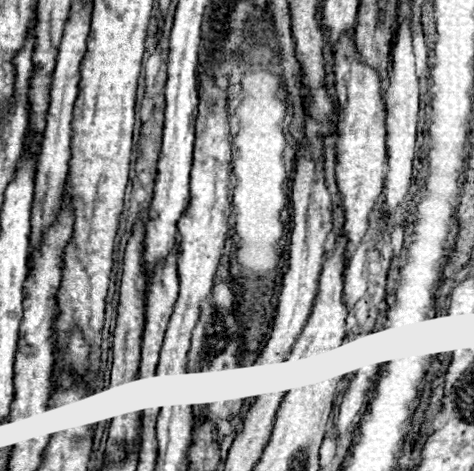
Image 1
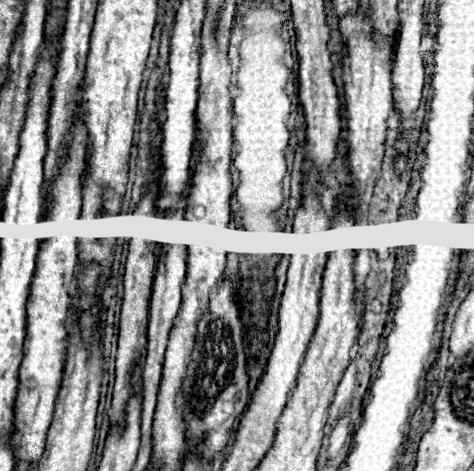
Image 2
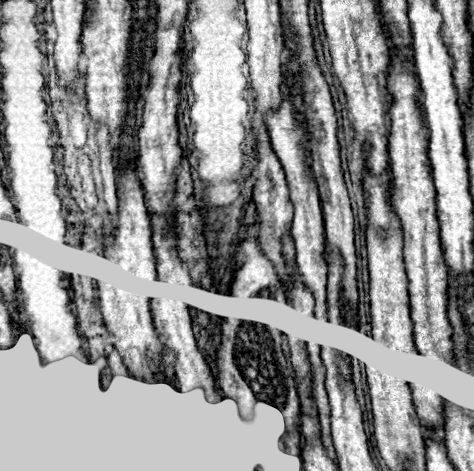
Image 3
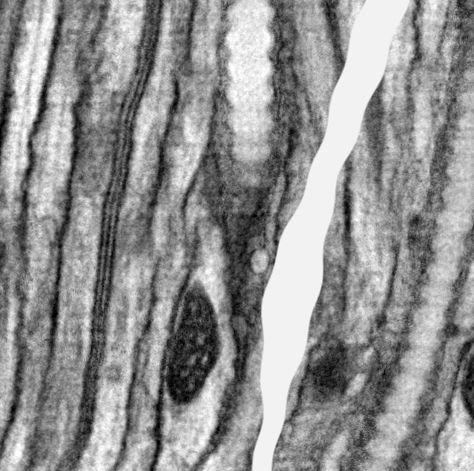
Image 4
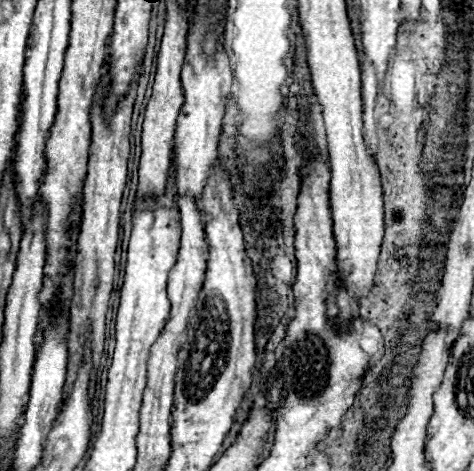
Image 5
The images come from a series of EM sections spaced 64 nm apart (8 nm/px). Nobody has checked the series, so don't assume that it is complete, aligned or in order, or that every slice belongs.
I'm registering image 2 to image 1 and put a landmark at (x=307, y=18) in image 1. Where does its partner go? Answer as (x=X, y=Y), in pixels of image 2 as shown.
(x=310, y=7)

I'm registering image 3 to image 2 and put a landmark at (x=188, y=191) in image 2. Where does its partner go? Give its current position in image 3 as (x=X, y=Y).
(x=296, y=181)

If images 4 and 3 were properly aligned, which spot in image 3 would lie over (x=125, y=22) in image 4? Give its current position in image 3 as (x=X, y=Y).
(x=344, y=15)

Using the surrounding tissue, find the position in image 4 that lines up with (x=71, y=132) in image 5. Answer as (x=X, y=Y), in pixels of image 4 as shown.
(x=56, y=128)

